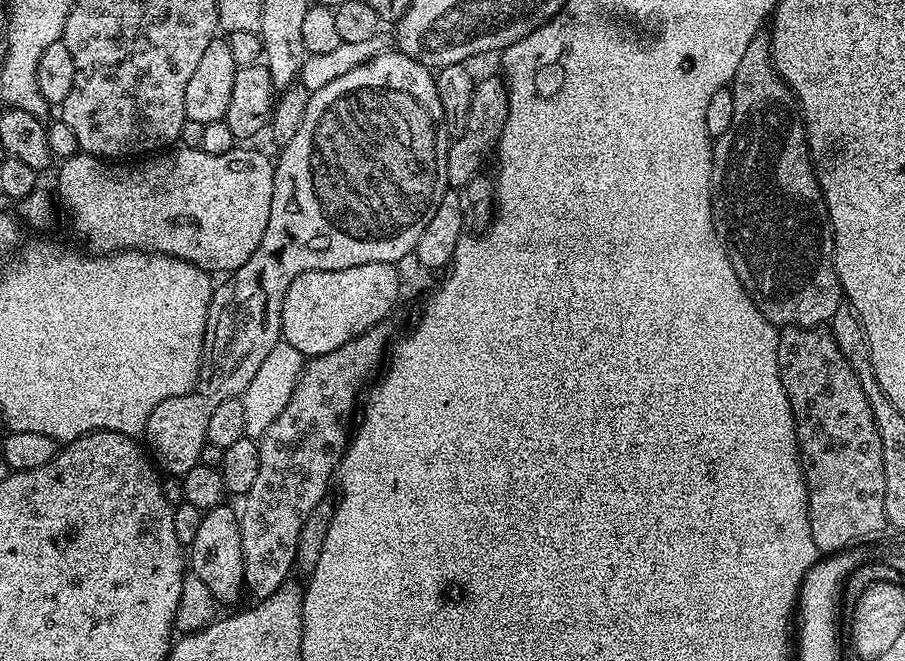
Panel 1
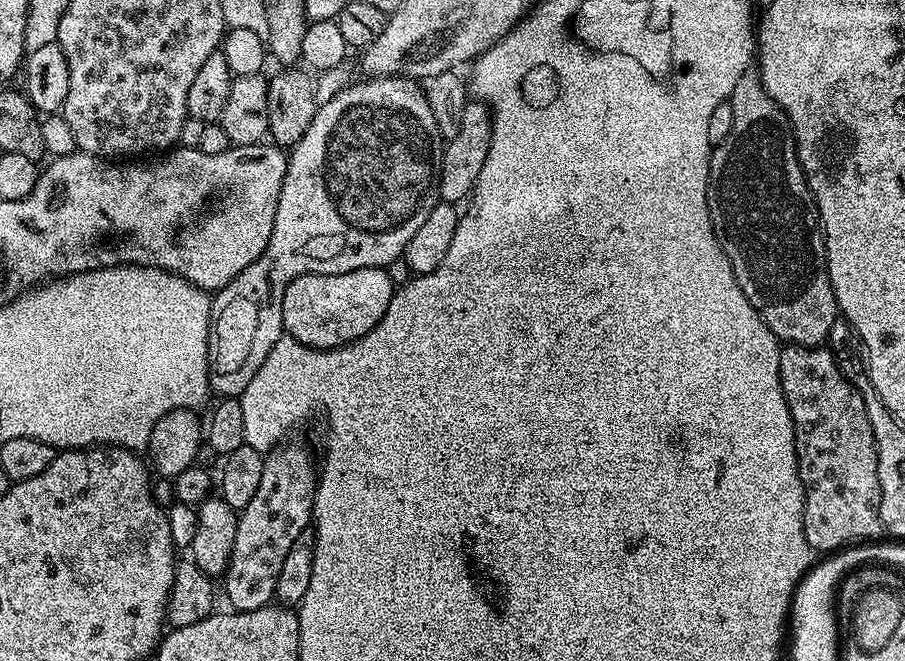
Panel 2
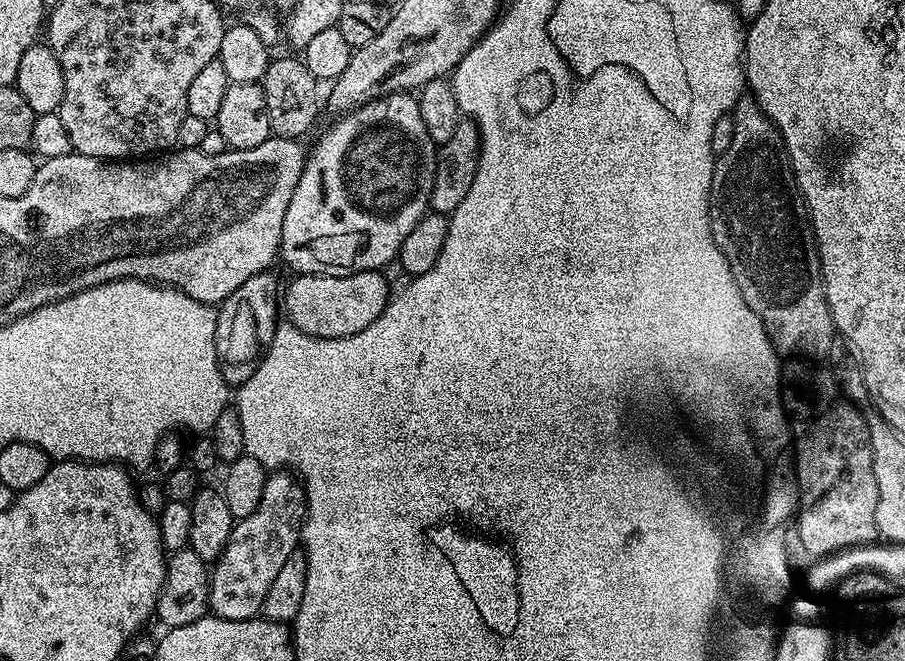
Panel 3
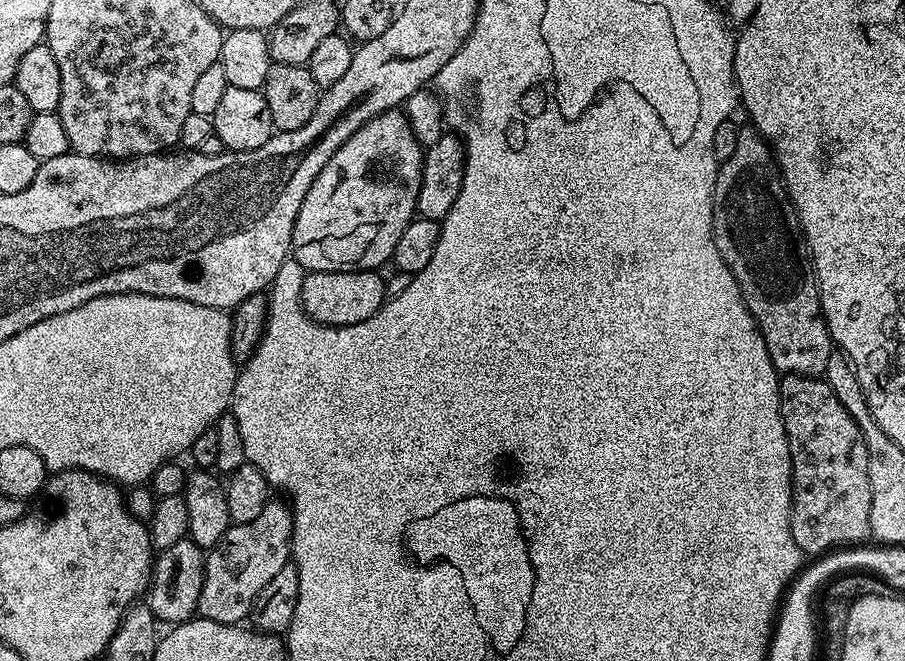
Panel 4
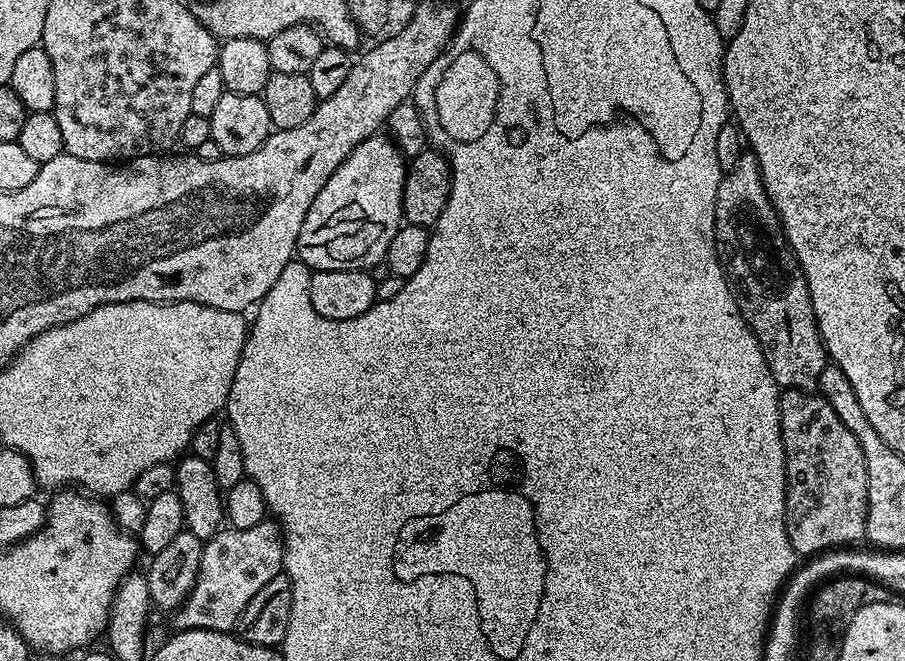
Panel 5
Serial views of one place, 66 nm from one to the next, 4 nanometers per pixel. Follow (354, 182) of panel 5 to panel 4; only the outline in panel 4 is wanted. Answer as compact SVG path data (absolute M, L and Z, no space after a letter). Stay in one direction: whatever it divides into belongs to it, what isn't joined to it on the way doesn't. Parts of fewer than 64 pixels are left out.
M400 110L378 114L367 120L357 132L350 134L348 141L332 155L330 160L326 162L326 166L322 166L318 178L314 178L310 190L306 190L306 198L298 210L298 218L294 222L292 234L291 255L300 263L301 269L308 272L366 272L379 269L381 267L379 264L385 263L387 265L394 254L394 246L398 246L398 238L402 238L402 230L406 230L408 223L417 215L416 203L422 186L424 153L425 149L414 138L414 130L410 130L410 122Z

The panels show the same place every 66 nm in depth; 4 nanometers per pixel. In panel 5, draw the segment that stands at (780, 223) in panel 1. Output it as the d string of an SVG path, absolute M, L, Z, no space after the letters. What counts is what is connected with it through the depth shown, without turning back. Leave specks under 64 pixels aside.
M750 154L738 158L734 170L725 172L720 177L716 199L716 250L720 254L721 264L724 265L724 273L728 275L734 289L736 304L744 319L748 321L749 328L758 338L760 349L766 358L766 366L770 366L774 382L780 385L781 389L815 389L820 383L822 370L830 362L828 351L824 348L816 325L806 278L802 274L796 255L784 238L780 217L777 216L776 208L766 194L758 162Z

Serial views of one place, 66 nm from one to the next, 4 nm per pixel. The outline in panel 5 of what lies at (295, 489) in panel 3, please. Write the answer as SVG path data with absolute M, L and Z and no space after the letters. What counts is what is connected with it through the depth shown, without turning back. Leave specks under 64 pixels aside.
M266 518L258 522L258 526L250 526L250 530L221 527L204 541L198 578L184 603L174 613L175 627L180 630L232 632L239 625L240 615L250 605L254 594L280 574L283 566L284 534L275 519Z

